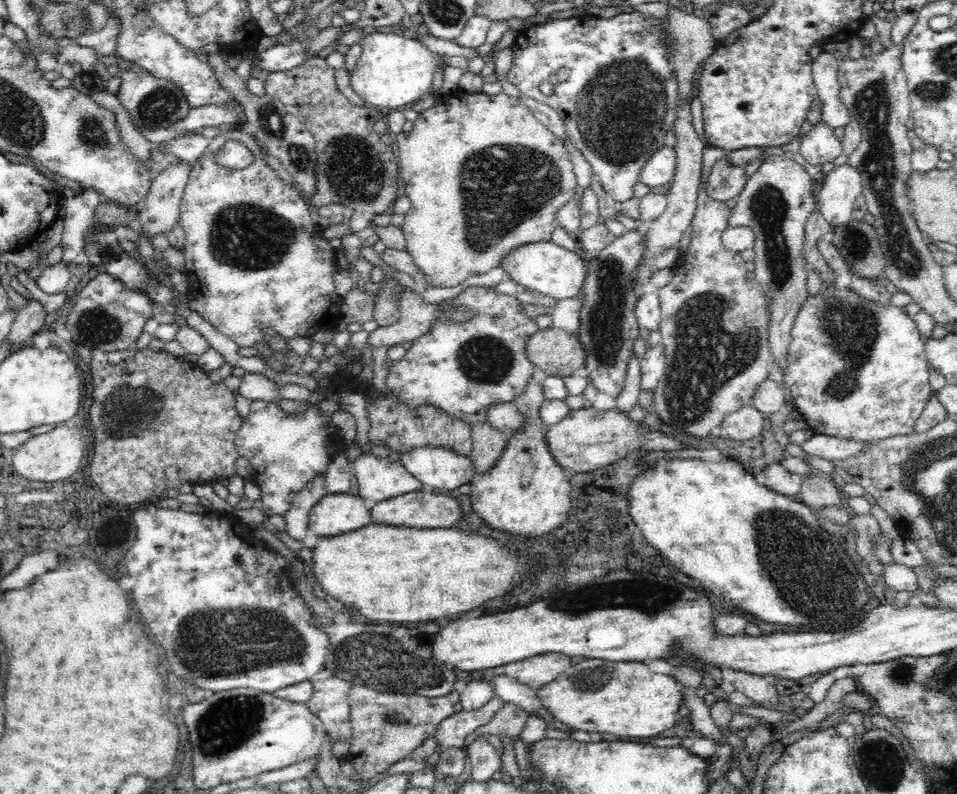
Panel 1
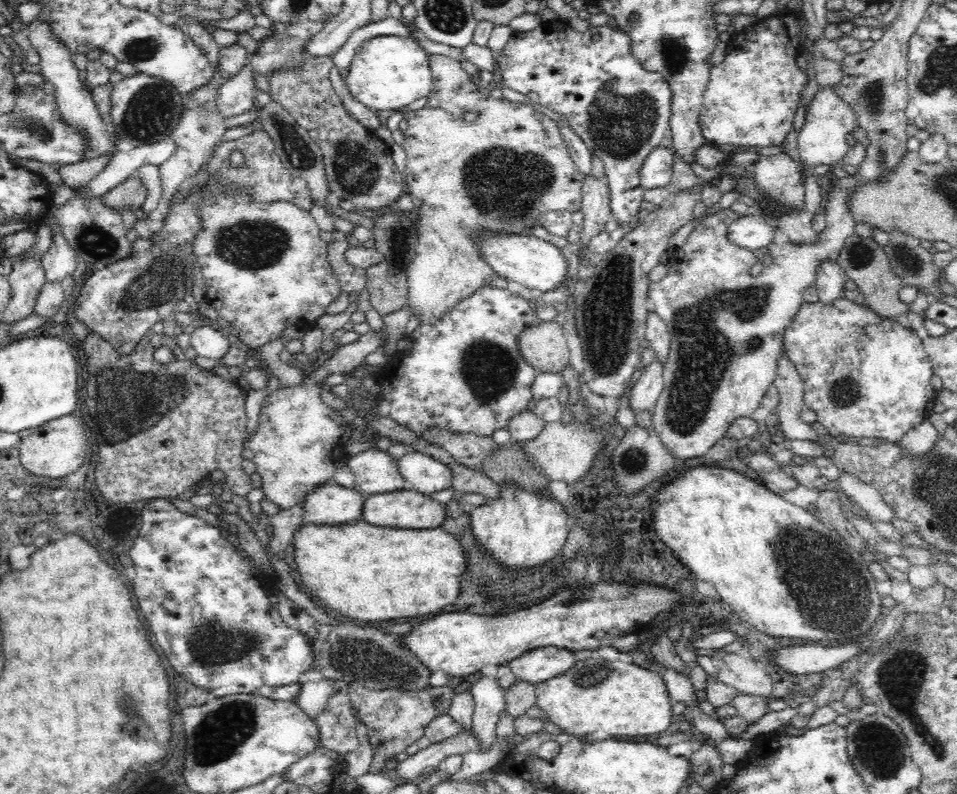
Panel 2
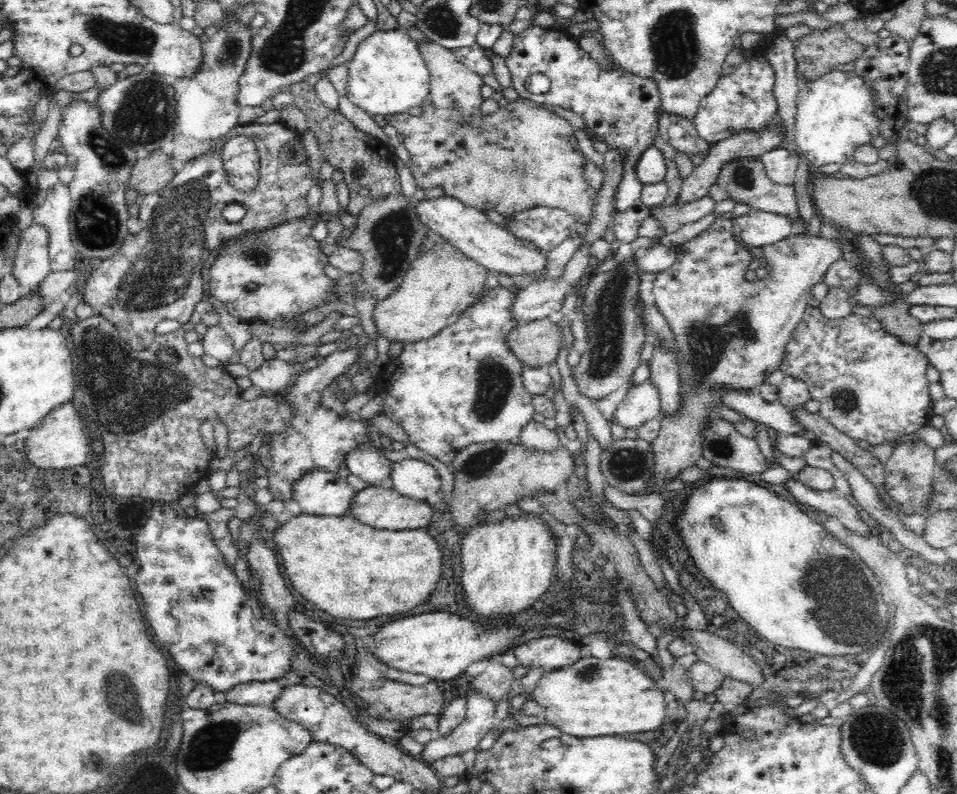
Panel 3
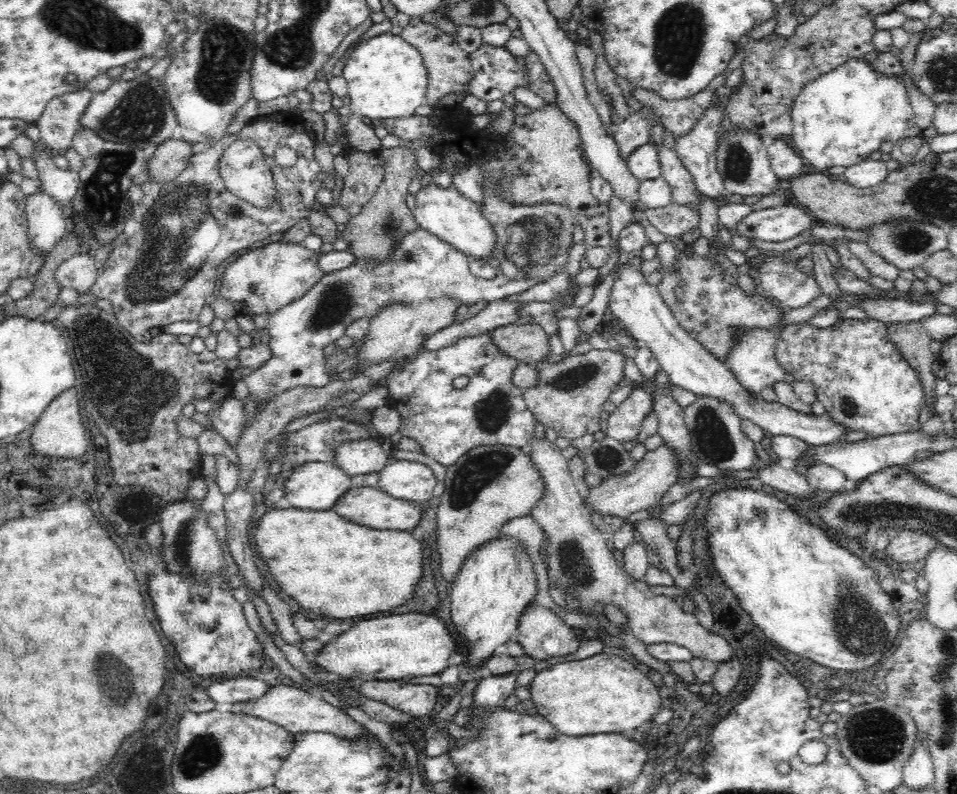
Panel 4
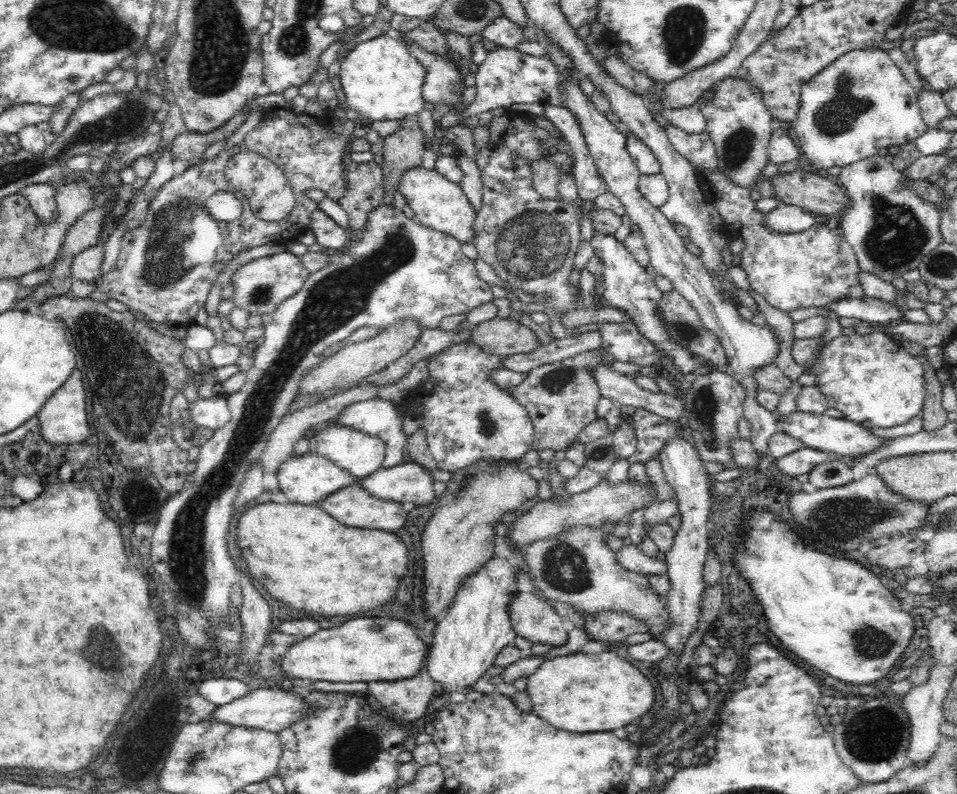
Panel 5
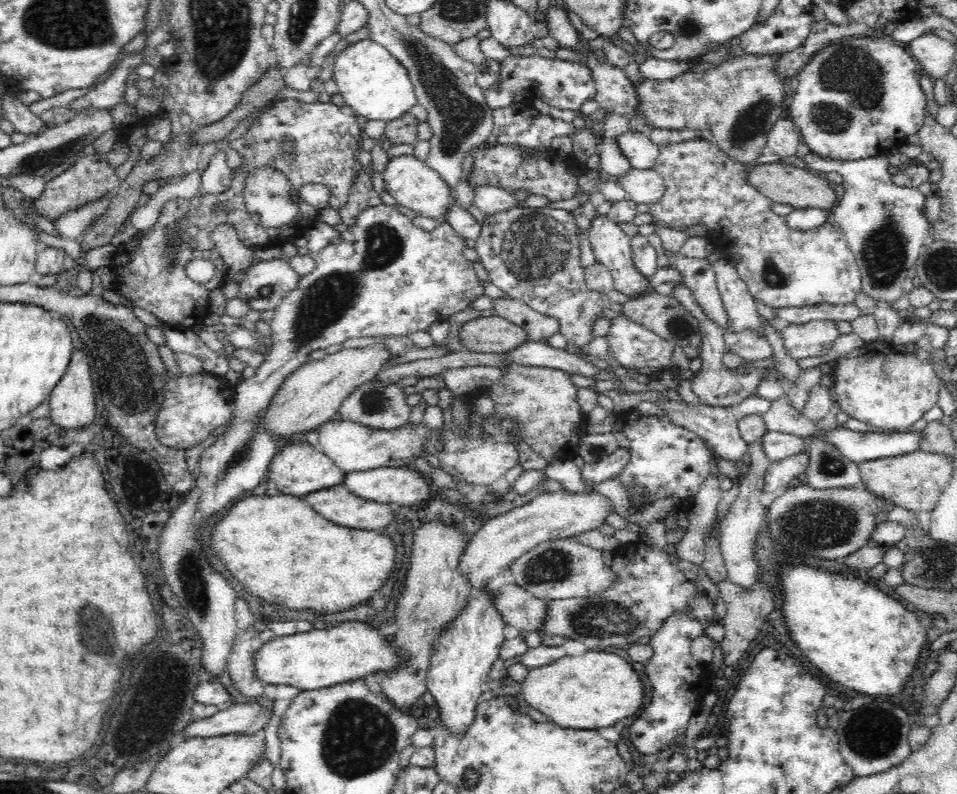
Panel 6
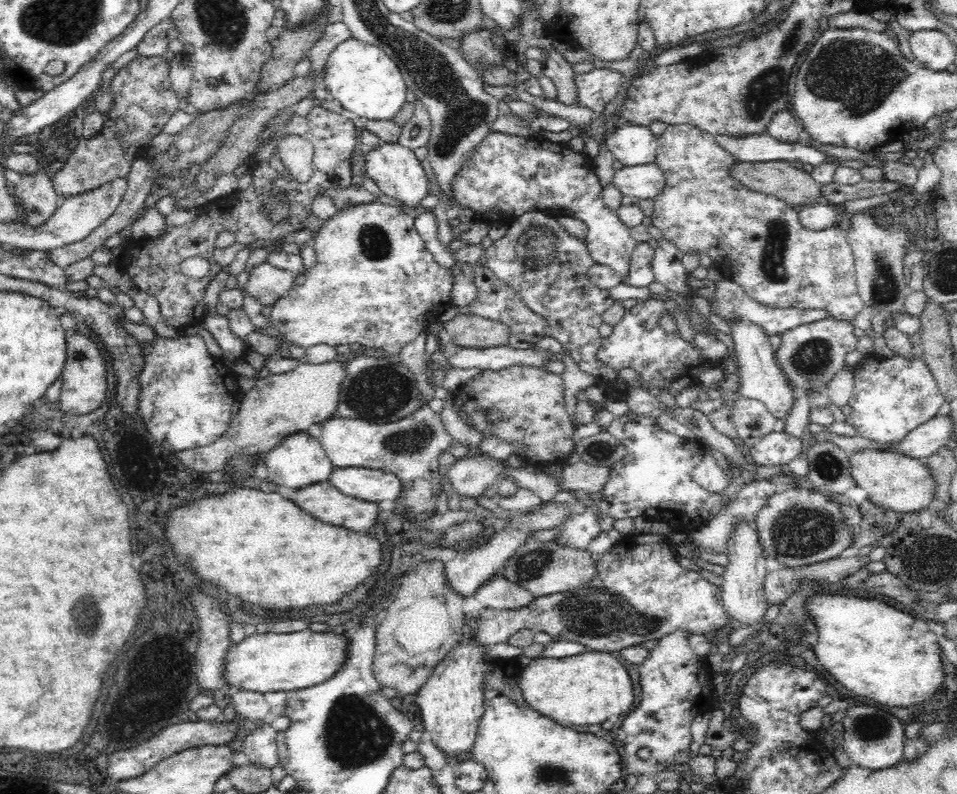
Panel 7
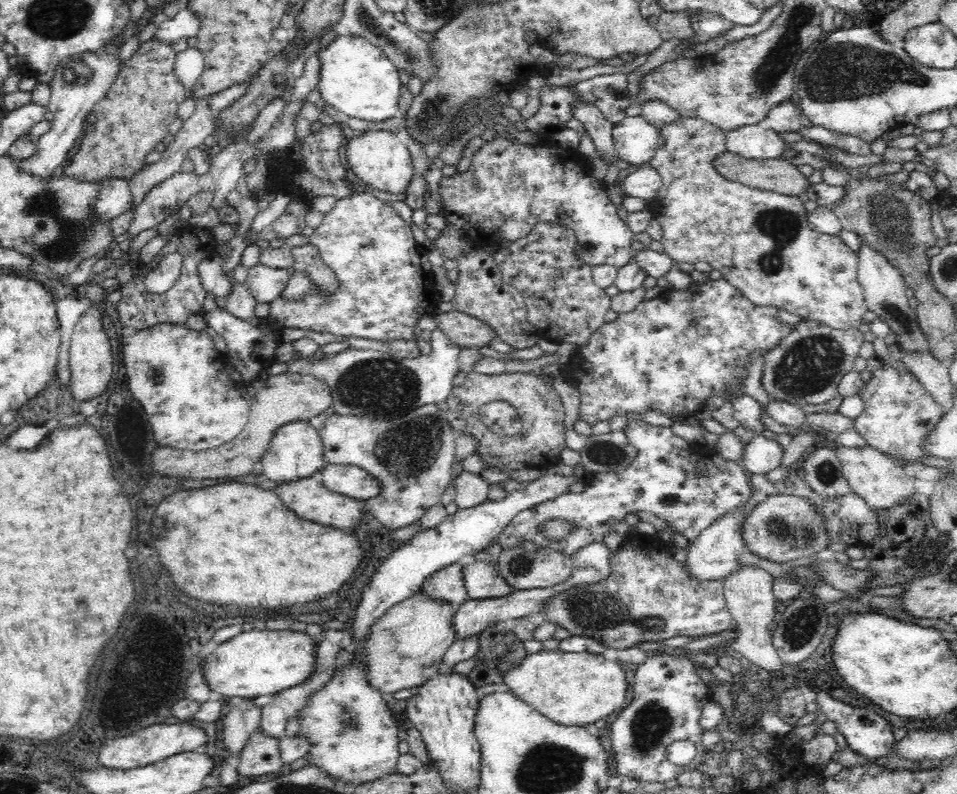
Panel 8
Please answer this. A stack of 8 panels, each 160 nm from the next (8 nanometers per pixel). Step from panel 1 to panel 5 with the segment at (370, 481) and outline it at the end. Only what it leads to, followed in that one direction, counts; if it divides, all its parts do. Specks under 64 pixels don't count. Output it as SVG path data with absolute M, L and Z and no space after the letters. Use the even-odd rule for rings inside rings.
M334 421L328 428L322 428L320 434L315 436L315 439L316 455L330 460L335 466L344 469L355 478L368 476L383 468L382 464L386 457L387 447L380 438L339 425Z

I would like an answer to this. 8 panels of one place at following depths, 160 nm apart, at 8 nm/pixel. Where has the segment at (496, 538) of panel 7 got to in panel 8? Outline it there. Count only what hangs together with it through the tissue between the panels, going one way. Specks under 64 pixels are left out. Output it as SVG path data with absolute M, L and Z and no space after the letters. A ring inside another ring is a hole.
M457 562L434 571L419 588L428 598L449 602L454 608L469 599L463 579L464 566Z

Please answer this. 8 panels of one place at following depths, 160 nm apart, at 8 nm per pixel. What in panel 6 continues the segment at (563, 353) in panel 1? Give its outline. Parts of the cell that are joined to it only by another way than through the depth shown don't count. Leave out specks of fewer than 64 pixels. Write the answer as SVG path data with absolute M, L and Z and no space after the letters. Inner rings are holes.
M498 315L465 322L458 336L466 350L477 353L508 352L528 341L527 332L521 326Z

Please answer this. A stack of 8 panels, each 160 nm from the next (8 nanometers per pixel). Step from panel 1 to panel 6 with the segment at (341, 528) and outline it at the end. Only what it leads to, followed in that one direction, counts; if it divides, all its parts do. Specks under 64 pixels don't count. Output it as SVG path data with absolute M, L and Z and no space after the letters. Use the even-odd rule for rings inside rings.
M296 442L286 444L280 452L277 452L269 464L271 470L268 472L268 480L276 484L281 494L305 497L307 494L317 490L326 490L343 482L345 472L334 465L330 458L327 458L315 446L308 443Z

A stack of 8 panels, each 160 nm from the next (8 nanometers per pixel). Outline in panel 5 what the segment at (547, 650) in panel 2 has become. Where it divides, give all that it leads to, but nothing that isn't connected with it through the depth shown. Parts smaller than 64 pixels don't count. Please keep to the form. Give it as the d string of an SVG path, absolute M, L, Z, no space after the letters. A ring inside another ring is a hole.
M525 587L510 599L509 615L517 636L533 644L552 644L556 647L564 644L568 638L562 618L554 606Z

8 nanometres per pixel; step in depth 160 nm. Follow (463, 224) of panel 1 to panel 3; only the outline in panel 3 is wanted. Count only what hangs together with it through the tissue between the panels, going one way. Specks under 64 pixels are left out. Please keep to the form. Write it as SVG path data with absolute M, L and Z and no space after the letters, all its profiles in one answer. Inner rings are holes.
M432 40L418 49L430 71L430 90L419 117L394 114L386 121L404 136L411 158L416 188L442 186L450 195L482 213L494 210L508 216L534 207L566 210L574 220L588 225L592 220L596 191L585 180L586 155L580 151L575 128L548 109L519 97L493 115L483 116L480 105L483 85L479 74L462 64L452 49ZM434 234L434 241L436 241L436 244L432 248L424 248L418 253L416 260L406 271L397 290L382 299L380 304L374 307L372 318L374 319L375 329L379 336L385 336L390 342L408 344L408 342L418 342L418 340L432 338L446 326L454 324L458 320L458 316L466 308L472 306L481 294L488 270L475 260L466 258L459 250L447 244L441 236Z

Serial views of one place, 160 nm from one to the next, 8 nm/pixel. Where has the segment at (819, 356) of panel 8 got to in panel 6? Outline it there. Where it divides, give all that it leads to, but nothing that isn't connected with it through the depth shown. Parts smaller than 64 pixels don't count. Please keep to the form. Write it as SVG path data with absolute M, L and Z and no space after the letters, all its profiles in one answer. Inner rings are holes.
M810 321L781 328L781 337L787 353L794 361L824 356L834 340L841 335L834 321Z

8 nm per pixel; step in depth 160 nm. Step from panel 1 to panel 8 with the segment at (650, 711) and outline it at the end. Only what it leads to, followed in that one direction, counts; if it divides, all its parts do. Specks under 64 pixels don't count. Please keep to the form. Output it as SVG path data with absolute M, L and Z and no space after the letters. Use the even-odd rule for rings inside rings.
M541 649L526 656L520 662L520 666L506 670L502 674L502 681L505 684L505 689L512 691L518 698L530 704L534 710L544 714L546 718L550 718L552 722L564 724L564 726L586 726L586 724L596 722L616 710L622 710L622 706L626 706L628 683L624 673L619 662L606 660L600 654Z

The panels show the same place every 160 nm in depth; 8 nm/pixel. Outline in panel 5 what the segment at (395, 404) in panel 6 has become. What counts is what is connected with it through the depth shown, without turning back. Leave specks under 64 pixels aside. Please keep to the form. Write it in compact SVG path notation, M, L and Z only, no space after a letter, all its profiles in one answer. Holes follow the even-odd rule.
M374 398L344 408L335 422L380 438L387 447L382 467L391 468L406 462L405 449L409 433L403 432L403 420L406 415L399 415L397 408L400 407L401 405L396 406L392 402Z

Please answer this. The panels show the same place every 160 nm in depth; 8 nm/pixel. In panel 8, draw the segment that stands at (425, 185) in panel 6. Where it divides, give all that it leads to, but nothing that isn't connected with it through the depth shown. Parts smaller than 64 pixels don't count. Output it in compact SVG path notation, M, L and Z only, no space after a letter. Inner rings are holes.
M371 129L354 137L344 144L345 156L350 170L371 189L398 194L404 192L414 177L413 160L405 141L398 135L386 130Z

